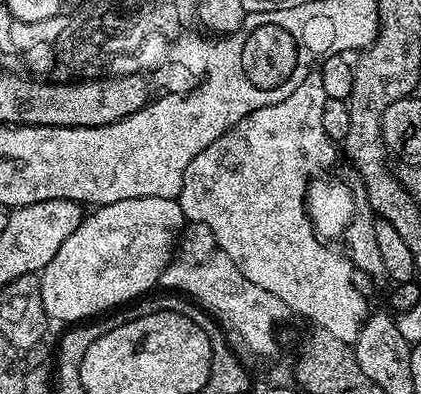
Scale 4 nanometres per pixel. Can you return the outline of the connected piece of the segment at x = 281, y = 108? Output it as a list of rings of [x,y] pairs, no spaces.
[[[312,70],[308,74],[308,78],[304,78],[304,82],[300,82],[296,86],[296,90],[292,90],[292,94],[288,94],[288,98],[284,98],[284,102],[276,102],[273,106],[260,106],[260,110],[252,110],[244,119],[236,122],[236,126],[232,126],[220,138],[216,138],[216,142],[212,142],[212,146],[208,146],[208,150],[200,150],[200,154],[196,154],[196,158],[192,158],[192,162],[188,162],[188,170],[184,170],[184,186],[176,199],[182,208],[182,215],[187,221],[204,222],[204,226],[208,226],[208,230],[212,230],[221,255],[228,257],[241,270],[244,278],[248,278],[248,282],[256,282],[256,286],[268,290],[268,294],[276,294],[276,298],[280,298],[280,302],[284,302],[293,315],[295,312],[296,315],[311,320],[311,325],[314,328],[328,330],[328,334],[336,334],[336,338],[340,338],[340,342],[353,345],[368,317],[368,309],[366,310],[368,300],[352,286],[353,265],[341,251],[329,252],[325,248],[327,245],[314,232],[306,212],[306,192],[309,190],[312,178],[321,173],[318,172],[321,168],[332,167],[334,159],[340,156],[339,149],[338,152],[334,149],[337,148],[336,142],[332,138],[328,138],[328,134],[324,134],[324,102],[326,100],[321,71]]]

